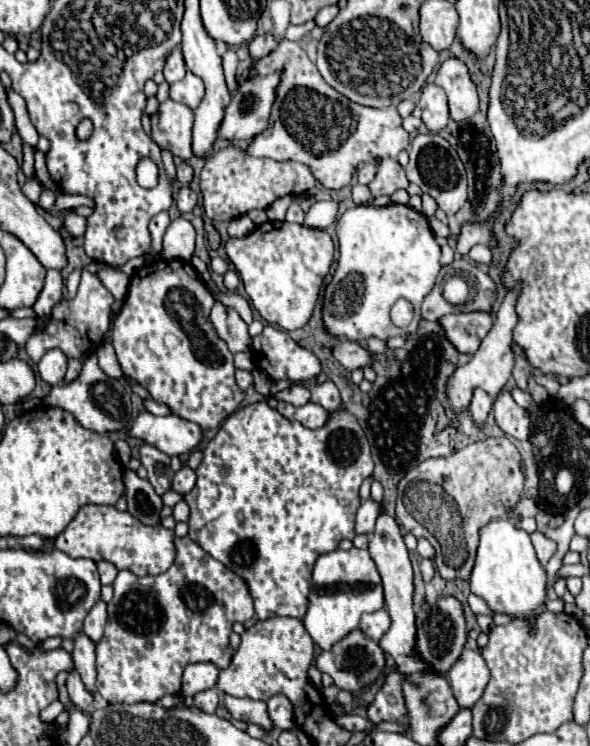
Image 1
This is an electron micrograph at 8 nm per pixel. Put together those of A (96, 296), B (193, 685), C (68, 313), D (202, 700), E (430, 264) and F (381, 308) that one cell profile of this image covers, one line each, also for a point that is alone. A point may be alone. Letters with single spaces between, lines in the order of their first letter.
A C
B
D
E F

